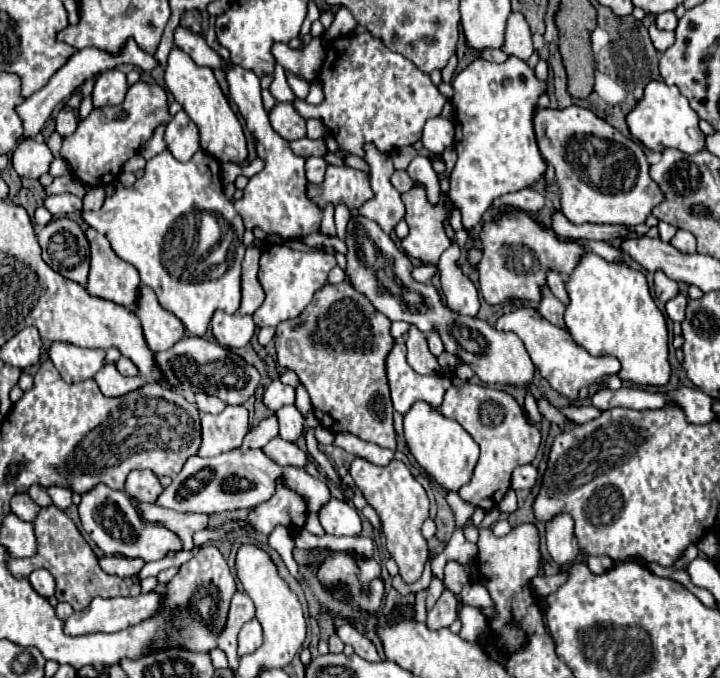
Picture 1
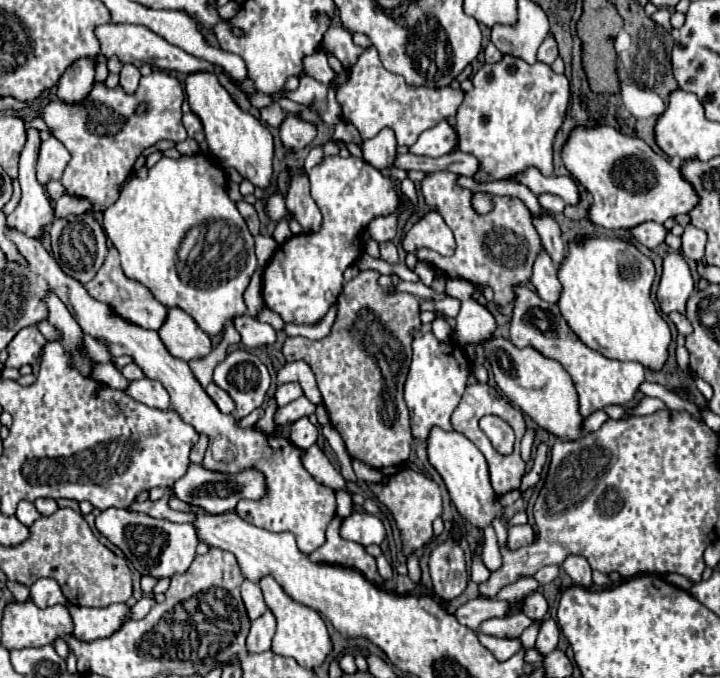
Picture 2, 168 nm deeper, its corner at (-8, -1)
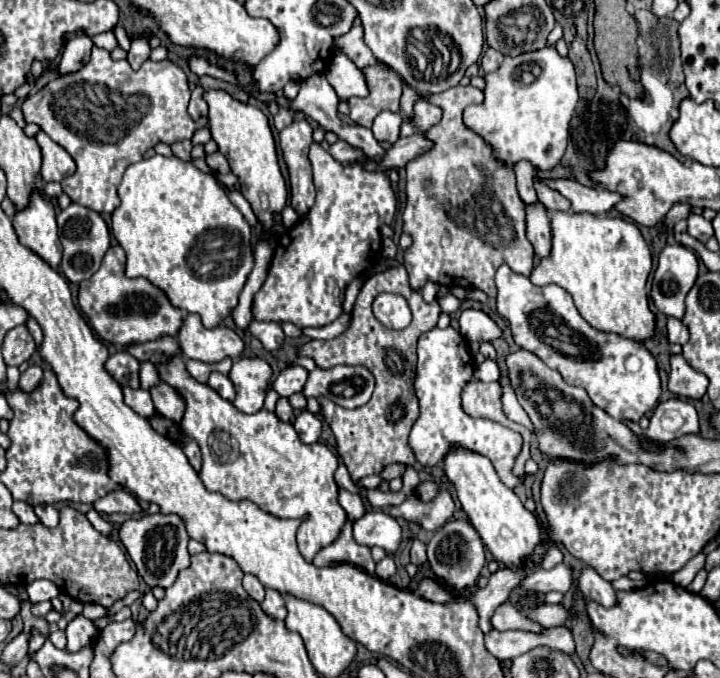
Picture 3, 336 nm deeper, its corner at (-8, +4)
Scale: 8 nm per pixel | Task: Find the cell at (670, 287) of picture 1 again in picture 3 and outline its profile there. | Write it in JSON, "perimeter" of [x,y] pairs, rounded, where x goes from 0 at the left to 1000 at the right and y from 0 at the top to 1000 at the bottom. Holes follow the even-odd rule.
{"perimeter":[[[925,361],[914,379],[914,397],[906,412],[908,450],[922,462],[947,471],[950,438],[969,409],[969,382],[950,361]]]}

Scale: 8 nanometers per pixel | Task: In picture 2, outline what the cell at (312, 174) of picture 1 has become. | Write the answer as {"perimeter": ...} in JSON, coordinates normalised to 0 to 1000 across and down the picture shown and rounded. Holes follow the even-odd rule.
{"perimeter":[[[436,215],[436,218],[428,224],[425,236],[422,236],[422,248],[425,248],[425,251],[433,251],[439,242],[444,242],[444,236],[447,236],[447,233],[450,233],[447,215]]]}

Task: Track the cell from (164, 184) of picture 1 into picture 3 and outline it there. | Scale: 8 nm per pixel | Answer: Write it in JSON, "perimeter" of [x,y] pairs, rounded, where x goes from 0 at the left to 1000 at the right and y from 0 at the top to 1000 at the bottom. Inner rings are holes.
{"perimeter":[[[214,229],[211,235],[197,235],[194,240],[186,240],[175,249],[172,261],[169,261],[169,270],[164,273],[164,291],[167,291],[167,305],[158,308],[156,314],[156,344],[161,350],[161,355],[169,361],[169,367],[175,370],[175,409],[200,409],[206,412],[214,423],[219,423],[222,429],[231,432],[231,438],[236,441],[236,447],[253,459],[261,459],[261,462],[272,462],[281,468],[281,476],[283,482],[289,485],[297,485],[303,482],[331,450],[331,435],[353,394],[353,370],[350,370],[350,344],[347,344],[347,335],[344,329],[339,326],[336,314],[322,302],[322,296],[317,294],[317,288],[311,285],[311,279],[300,270],[300,264],[289,255],[281,255],[269,240],[264,237],[253,237],[247,235],[244,229],[239,232],[225,232],[225,229]]]}

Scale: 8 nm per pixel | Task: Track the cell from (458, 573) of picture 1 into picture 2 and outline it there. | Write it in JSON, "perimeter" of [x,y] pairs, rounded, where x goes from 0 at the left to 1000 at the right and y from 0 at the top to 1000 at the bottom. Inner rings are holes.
{"perimeter":[[[719,903],[714,909],[706,909],[706,912],[683,912],[683,914],[675,914],[669,917],[667,923],[667,932],[669,935],[678,935],[678,938],[689,938],[689,941],[722,941],[722,935],[733,926],[733,923],[742,923],[742,920],[753,920],[750,914],[739,914],[733,912],[728,903]]]}

